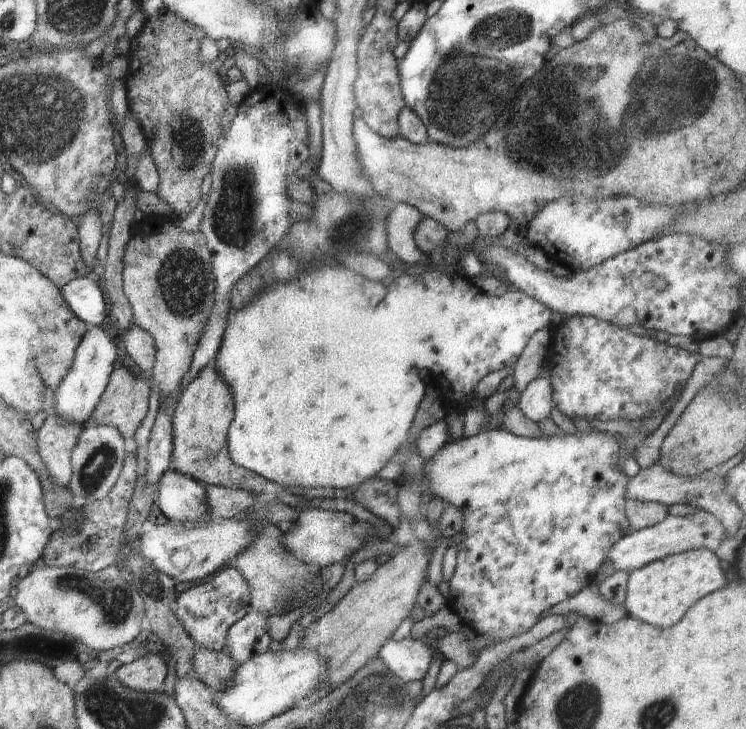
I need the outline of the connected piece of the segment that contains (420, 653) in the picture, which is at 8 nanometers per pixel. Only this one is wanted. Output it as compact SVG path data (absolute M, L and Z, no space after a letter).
M410 636L394 641L391 638L379 650L379 658L384 666L398 678L408 681L422 681L428 673L434 651L420 639Z

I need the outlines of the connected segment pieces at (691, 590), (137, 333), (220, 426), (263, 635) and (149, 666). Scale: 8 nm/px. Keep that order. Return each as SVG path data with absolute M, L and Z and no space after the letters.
M698 548L655 560L629 573L624 606L628 616L660 629L678 624L686 610L700 598L727 584L725 572L716 553Z
M136 324L123 335L130 358L134 360L136 367L142 370L142 374L149 377L153 373L154 360L156 360L154 338Z
M216 359L199 372L180 393L173 416L172 469L195 478L205 485L218 485L250 492L257 499L257 506L280 503L282 498L288 505L286 488L266 480L259 474L236 466L227 448L227 432L234 418L235 406L230 387L216 368Z
M250 611L244 618L230 626L226 636L226 646L230 650L231 660L244 664L256 653L264 654L274 648L274 641L269 633L270 615Z
M143 654L133 662L120 666L115 675L116 680L130 690L156 692L161 691L164 686L168 666L160 655Z

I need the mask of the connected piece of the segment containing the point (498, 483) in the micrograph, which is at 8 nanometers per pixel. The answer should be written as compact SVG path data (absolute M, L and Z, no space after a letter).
M499 427L493 430L482 430L472 437L461 437L449 440L430 460L426 460L420 468L420 480L418 488L421 494L430 492L432 498L440 498L444 504L454 504L460 514L464 515L463 530L460 530L455 542L458 546L457 565L449 580L450 594L454 595L454 608L456 614L461 618L463 624L470 627L478 637L485 640L496 640L504 642L508 638L520 636L528 632L540 615L552 606L564 602L571 596L576 596L583 586L594 580L597 572L612 550L612 546L625 534L632 531L629 520L625 513L626 484L628 477L622 473L622 458L626 456L627 449L625 441L610 434L600 431L579 432L577 434L560 434L560 436L542 436L542 438L524 438L508 432Z

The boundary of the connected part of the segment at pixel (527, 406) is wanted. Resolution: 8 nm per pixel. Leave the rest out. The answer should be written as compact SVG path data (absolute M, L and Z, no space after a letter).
M539 375L521 393L519 410L526 418L539 423L550 416L553 406L552 382L549 376Z

